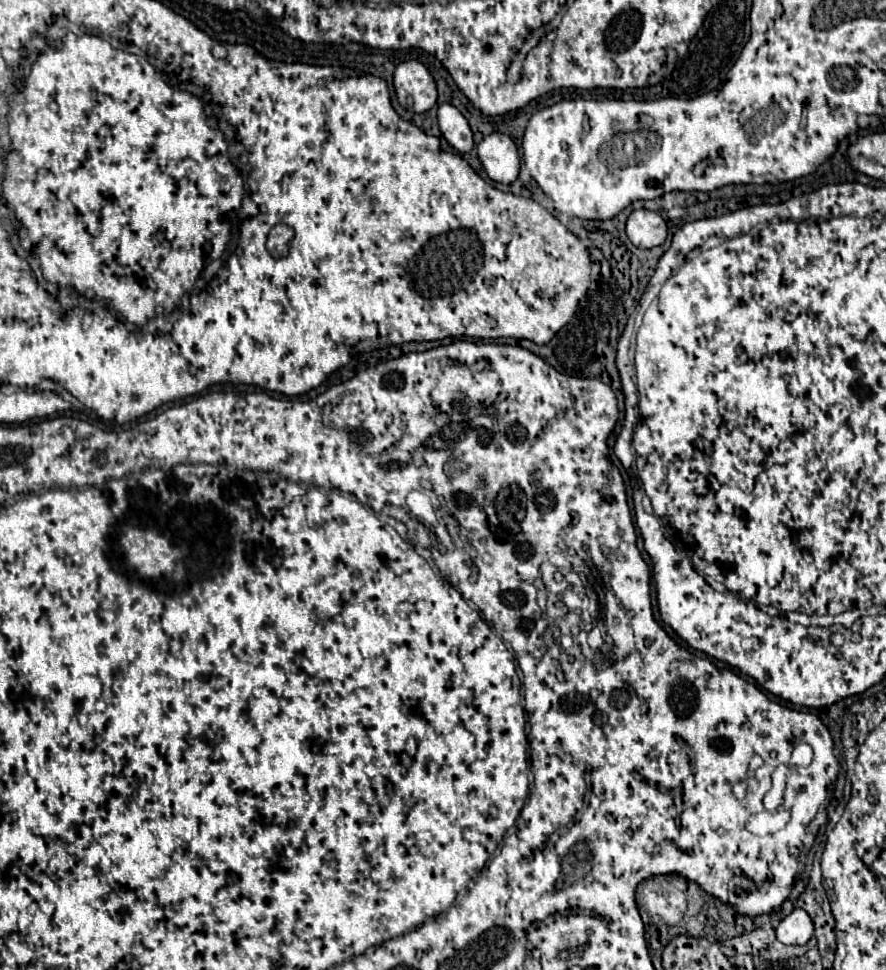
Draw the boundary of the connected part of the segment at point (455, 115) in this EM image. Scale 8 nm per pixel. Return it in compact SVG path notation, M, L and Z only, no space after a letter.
M445 103L439 107L437 123L443 137L453 149L459 153L469 153L473 149L473 133L469 129L469 123L453 105Z

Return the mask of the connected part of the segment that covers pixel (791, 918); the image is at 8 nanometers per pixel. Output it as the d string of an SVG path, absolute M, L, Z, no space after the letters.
M795 909L777 925L777 939L783 945L805 945L813 937L813 921L803 909Z

